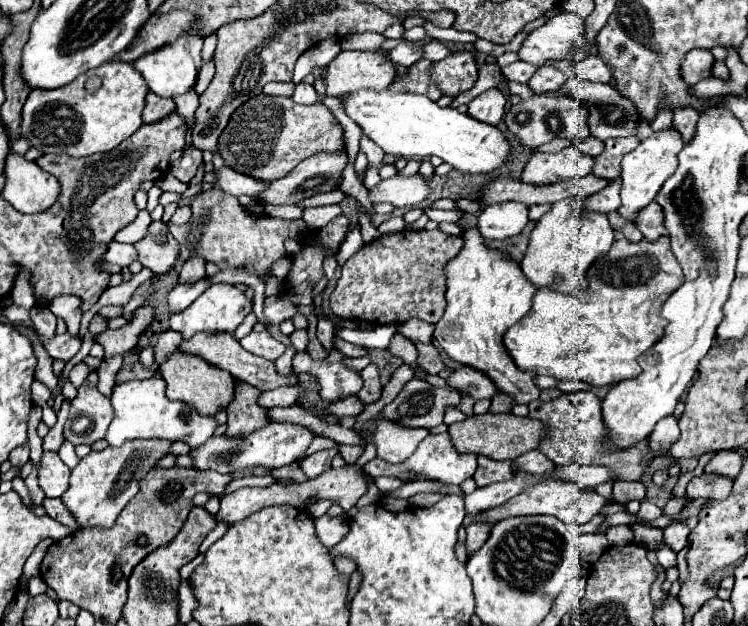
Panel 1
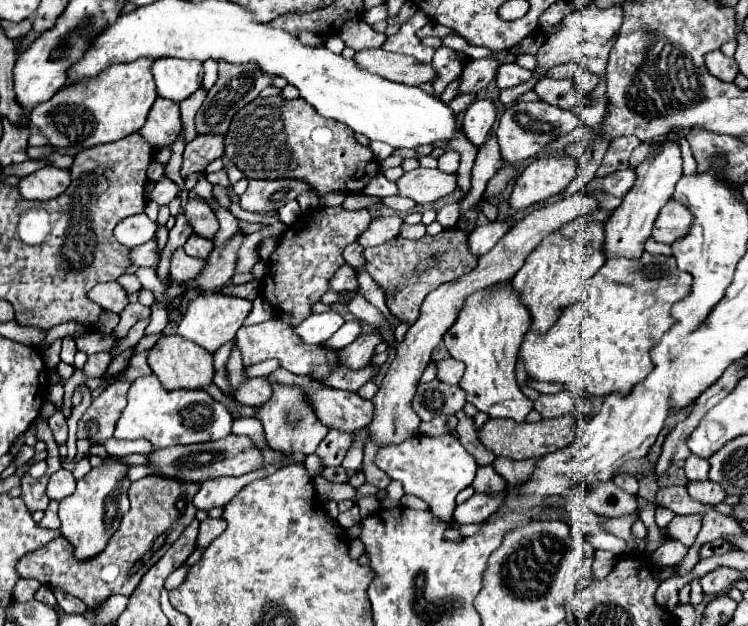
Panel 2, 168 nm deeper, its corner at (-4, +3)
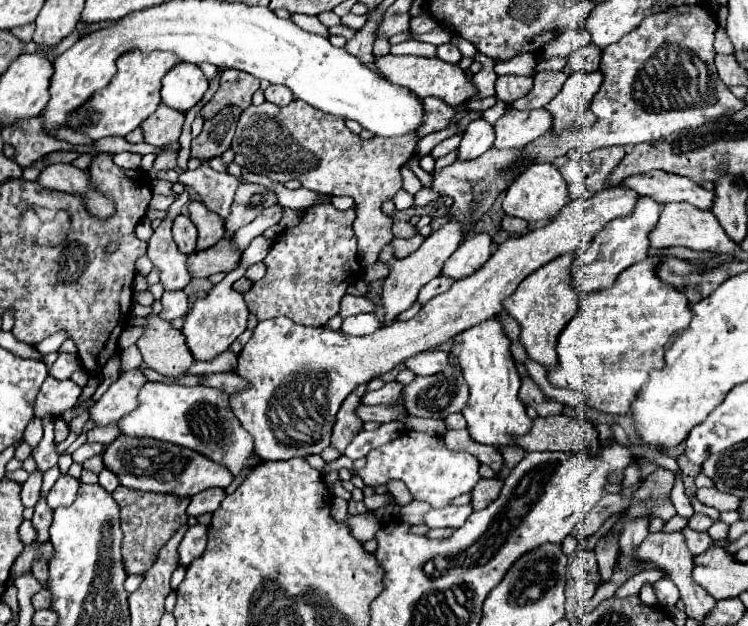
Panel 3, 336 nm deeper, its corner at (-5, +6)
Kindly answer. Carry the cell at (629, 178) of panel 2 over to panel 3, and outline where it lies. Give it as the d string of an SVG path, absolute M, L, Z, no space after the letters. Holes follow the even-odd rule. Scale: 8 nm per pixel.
M650 170L646 174L628 176L622 180L620 186L630 188L642 196L652 196L662 204L690 202L702 210L710 210L712 200L714 200L714 192L700 188L690 178L678 176L678 174L668 174L662 170Z

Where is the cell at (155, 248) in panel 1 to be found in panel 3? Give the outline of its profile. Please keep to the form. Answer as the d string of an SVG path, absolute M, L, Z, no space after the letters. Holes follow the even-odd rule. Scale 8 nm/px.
M222 238L218 244L194 252L186 258L186 266L192 278L208 278L216 272L230 272L238 264L240 256L234 254L234 246L228 238Z

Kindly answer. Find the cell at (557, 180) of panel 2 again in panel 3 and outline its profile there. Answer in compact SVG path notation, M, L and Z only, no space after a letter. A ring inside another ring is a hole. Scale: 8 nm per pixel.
M534 164L528 166L522 174L518 174L518 178L514 178L514 182L506 188L502 210L510 216L532 222L554 216L562 206L566 206L566 202L568 202L568 184L562 178L560 170L554 164Z

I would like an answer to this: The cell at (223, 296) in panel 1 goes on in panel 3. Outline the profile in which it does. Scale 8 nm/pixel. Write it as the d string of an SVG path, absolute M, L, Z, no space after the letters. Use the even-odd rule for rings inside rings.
M263 235L255 238L250 246L243 252L241 261L235 270L228 272L222 282L218 282L212 292L206 298L200 298L192 304L190 312L184 318L182 334L186 336L186 344L196 360L214 360L218 354L228 350L228 346L246 330L248 320L248 306L244 302L244 296L238 294L233 288L233 283L245 275L247 268L257 262L261 262L267 256L272 242Z

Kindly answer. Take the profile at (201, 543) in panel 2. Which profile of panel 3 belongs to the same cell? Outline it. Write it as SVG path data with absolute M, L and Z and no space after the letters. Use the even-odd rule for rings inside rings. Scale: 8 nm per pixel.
M204 524L192 526L186 532L186 536L184 536L184 540L180 542L180 548L178 548L180 564L188 566L194 558L198 558L206 550L206 542L208 542L208 526L204 526Z

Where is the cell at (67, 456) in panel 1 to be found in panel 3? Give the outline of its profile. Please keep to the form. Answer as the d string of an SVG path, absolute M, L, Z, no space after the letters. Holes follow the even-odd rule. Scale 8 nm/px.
M102 468L102 472L100 472L100 476L98 476L98 482L106 488L106 490L114 490L120 482L118 482L118 476L112 472L112 470L108 470L108 468Z

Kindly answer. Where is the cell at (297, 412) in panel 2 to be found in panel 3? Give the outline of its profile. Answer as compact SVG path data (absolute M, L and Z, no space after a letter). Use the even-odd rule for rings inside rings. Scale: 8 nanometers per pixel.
M614 186L602 194L592 194L566 204L548 226L502 242L476 274L454 282L448 292L434 296L414 318L392 322L368 336L354 338L324 326L300 326L286 316L258 322L250 342L238 354L236 370L236 374L250 382L250 388L230 396L232 412L242 422L244 430L254 436L256 454L262 460L288 460L294 456L306 458L308 454L320 454L330 444L336 412L350 392L360 384L390 372L406 358L434 350L438 344L452 340L458 332L500 314L502 302L528 274L560 254L584 250L610 220L630 214L636 198L638 194L632 190ZM282 396L290 400L292 412L306 422L306 426L272 426L272 420L268 418L270 402Z

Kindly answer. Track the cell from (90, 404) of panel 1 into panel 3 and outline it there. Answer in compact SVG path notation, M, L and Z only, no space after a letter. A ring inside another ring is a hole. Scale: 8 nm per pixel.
M140 370L122 372L120 378L114 384L110 384L110 388L102 394L102 398L94 402L94 406L90 408L90 420L96 426L110 426L122 420L138 406L136 396L144 382L146 378Z

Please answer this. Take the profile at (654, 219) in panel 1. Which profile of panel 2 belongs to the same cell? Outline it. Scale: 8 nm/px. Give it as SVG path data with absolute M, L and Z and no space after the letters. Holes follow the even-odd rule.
M673 199L667 201L667 205L661 209L655 227L653 227L653 239L659 243L673 243L689 231L689 225L693 225L693 215L689 209Z

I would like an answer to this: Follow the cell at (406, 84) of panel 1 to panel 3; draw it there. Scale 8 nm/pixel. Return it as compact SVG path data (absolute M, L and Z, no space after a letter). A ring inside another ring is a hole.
M442 44L442 46L438 46L438 54L436 56L440 60L444 60L444 62L450 62L450 64L458 64L460 58L462 58L458 48L454 44Z

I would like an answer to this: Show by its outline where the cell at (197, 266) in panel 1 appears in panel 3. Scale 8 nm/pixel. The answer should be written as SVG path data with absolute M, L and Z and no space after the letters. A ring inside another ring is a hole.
M178 216L174 218L174 226L172 226L172 234L174 234L174 242L180 248L192 248L192 250L182 250L182 254L192 254L196 250L196 242L198 242L198 232L194 230L194 224L188 216Z

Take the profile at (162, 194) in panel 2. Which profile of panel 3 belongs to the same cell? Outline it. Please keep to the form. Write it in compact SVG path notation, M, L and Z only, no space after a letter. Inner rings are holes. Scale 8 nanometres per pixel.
M206 162L196 172L190 172L190 170L180 172L178 182L194 188L204 198L204 204L222 218L226 218L230 214L234 192L240 184L230 174L214 172L212 168L208 168Z

